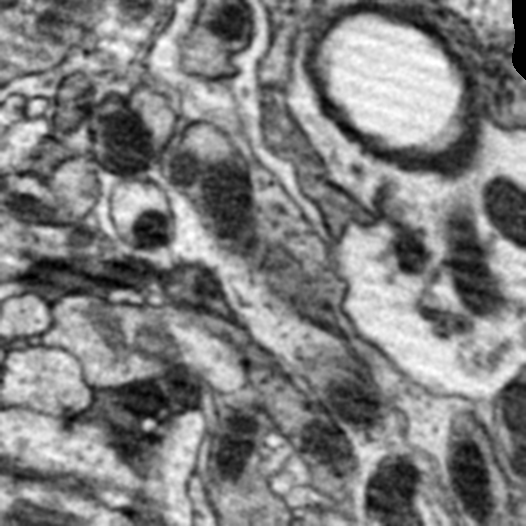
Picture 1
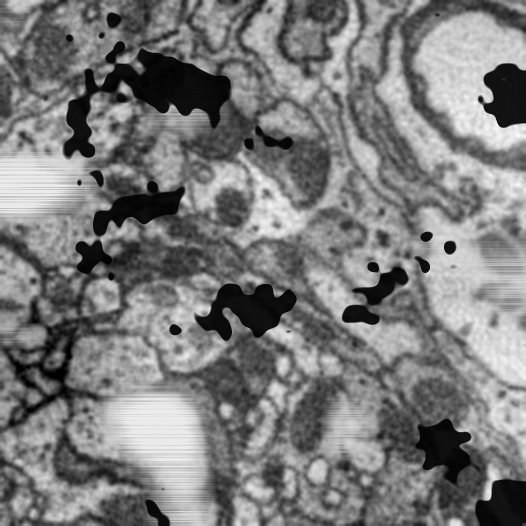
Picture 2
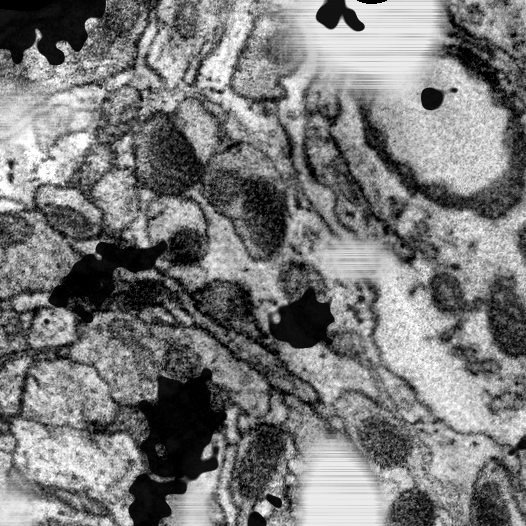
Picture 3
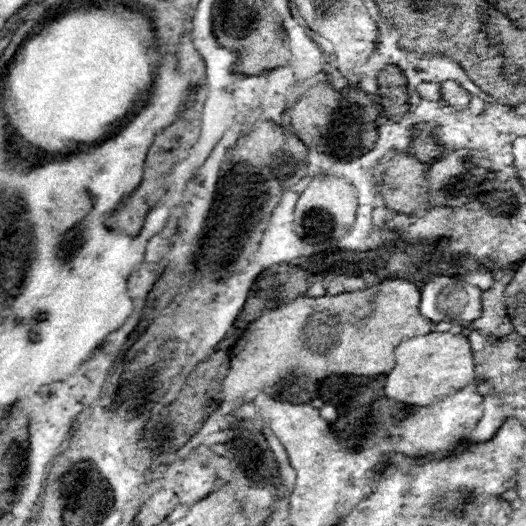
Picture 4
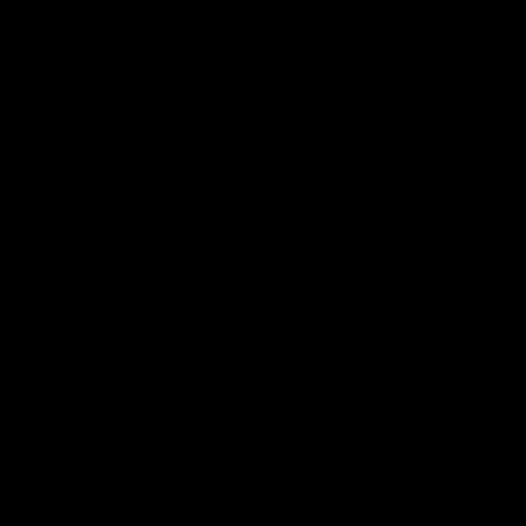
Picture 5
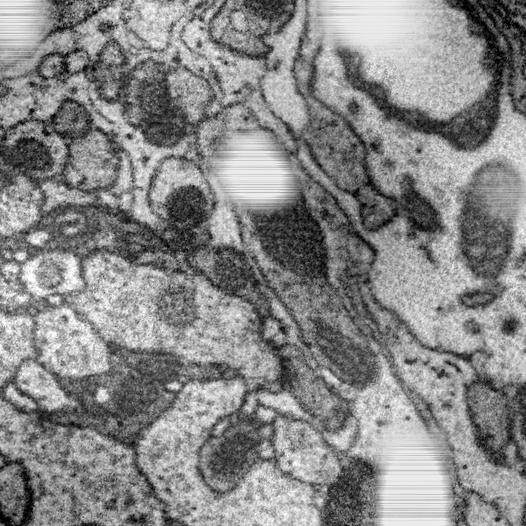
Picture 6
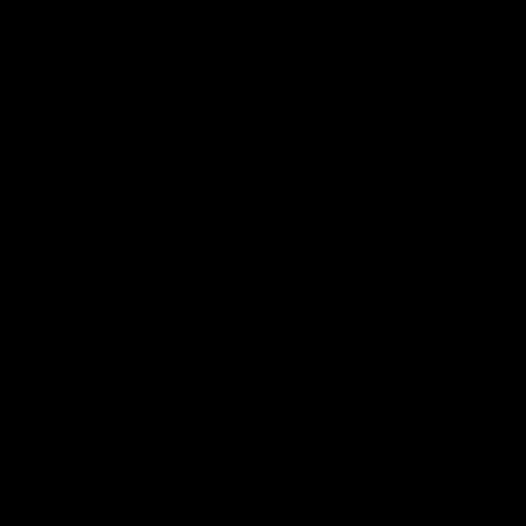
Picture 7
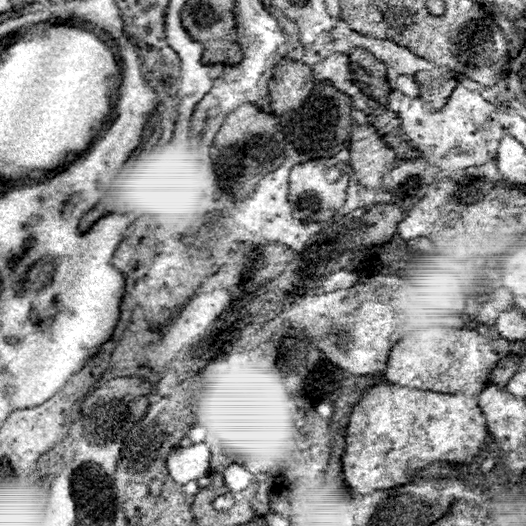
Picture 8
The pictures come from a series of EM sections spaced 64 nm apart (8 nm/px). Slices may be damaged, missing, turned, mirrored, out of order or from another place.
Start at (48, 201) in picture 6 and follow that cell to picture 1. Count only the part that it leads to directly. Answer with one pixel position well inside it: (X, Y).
(62, 242)

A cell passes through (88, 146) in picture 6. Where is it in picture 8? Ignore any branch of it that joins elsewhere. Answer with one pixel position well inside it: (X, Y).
(367, 158)

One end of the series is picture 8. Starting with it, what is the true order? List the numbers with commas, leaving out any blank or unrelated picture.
8, 2, 3, 1, 4, 6

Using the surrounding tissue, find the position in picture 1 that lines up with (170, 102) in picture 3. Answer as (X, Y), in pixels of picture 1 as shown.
(126, 85)

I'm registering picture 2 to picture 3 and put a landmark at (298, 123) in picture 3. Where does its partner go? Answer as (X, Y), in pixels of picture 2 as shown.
(339, 82)

